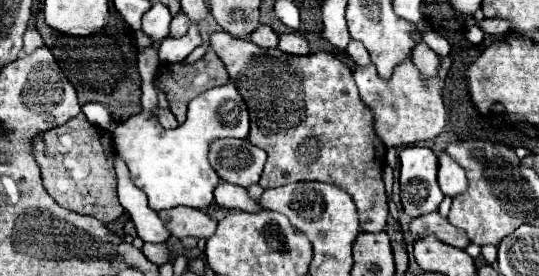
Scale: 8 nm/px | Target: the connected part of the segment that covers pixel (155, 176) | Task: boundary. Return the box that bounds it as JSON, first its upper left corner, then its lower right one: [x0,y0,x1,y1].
[82,81,250,211]

